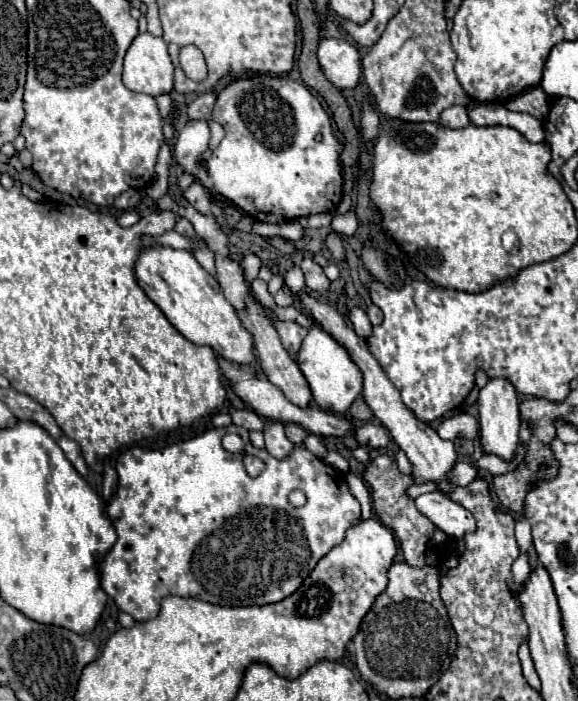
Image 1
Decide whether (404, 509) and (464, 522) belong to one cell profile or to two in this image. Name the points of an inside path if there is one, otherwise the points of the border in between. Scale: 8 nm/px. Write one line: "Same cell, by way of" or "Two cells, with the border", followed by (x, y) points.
Two cells, with the border (415, 500), (416, 507), (438, 527), (440, 533)

